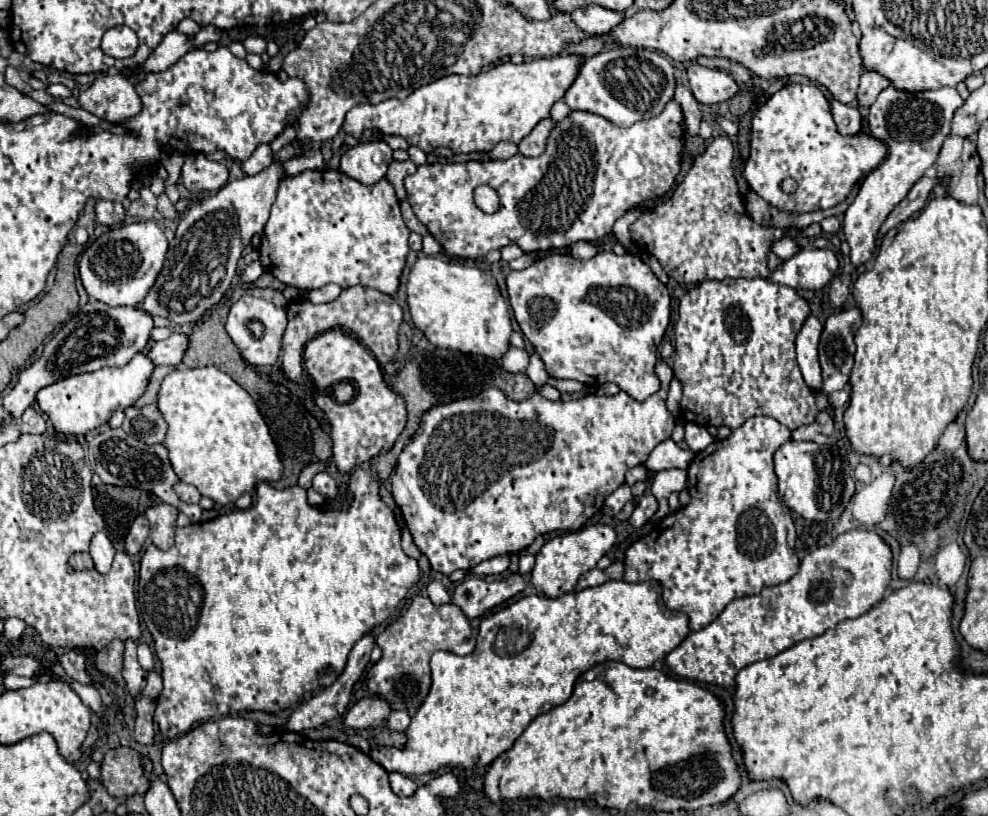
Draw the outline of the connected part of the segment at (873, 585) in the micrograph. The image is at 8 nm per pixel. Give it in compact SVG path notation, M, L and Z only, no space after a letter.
M870 530L844 532L830 546L822 546L810 552L802 560L800 572L788 582L764 588L756 596L738 598L730 602L712 624L708 624L698 632L688 634L682 640L682 644L664 658L664 664L682 678L704 684L716 684L722 688L734 688L734 676L738 674L734 670L742 670L752 662L772 658L806 638L816 638L846 618L858 618L866 614L870 606L882 600L884 590L890 582L890 570L892 570L890 546L876 532Z

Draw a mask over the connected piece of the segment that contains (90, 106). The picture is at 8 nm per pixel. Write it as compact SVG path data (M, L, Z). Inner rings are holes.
M106 74L78 96L80 108L112 124L134 118L140 110L140 98L134 86L122 74Z

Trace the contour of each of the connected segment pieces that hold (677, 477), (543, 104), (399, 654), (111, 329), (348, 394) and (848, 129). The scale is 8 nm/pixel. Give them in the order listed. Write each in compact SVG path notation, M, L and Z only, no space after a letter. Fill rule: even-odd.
M660 470L650 486L650 492L654 494L654 498L658 500L658 510L656 516L651 521L656 525L664 516L668 516L670 508L668 508L668 496L672 492L680 492L686 488L686 470Z
M562 54L562 56L538 58L538 60L532 60L532 62L522 62L522 64L504 62L504 64L500 64L500 66L492 66L490 70L482 70L482 72L480 72L480 74L476 74L476 76L458 76L458 74L444 76L444 78L440 78L440 80L436 80L436 82L430 82L430 84L426 84L426 86L422 86L422 88L414 90L414 92L412 92L408 98L404 98L404 100L390 98L390 100L380 102L380 104L374 104L374 106L372 106L372 104L358 104L358 106L354 106L354 108L348 112L348 118L344 120L344 130L346 130L346 134L352 134L354 138L362 138L364 128L378 130L378 132L382 132L382 134L398 134L398 136L406 138L406 142L408 142L408 144L422 148L426 154L428 154L428 152L432 152L432 150L434 150L434 148L438 148L438 146L448 146L448 148L452 148L456 154L462 154L462 152L464 152L464 154L468 154L468 152L490 152L490 150L494 148L494 144L498 144L498 142L502 142L502 140L510 140L510 142L518 144L524 136L528 136L528 134L532 132L532 128L534 128L540 120L544 120L544 118L548 118L548 116L550 116L550 108L552 108L552 104L554 104L556 100L560 100L560 98L566 94L566 90L572 86L574 78L578 76L578 66L582 64L582 58L586 58L586 56L578 56L578 54Z
M416 596L410 608L376 638L376 644L382 650L382 658L368 672L370 692L386 696L394 710L408 710L408 714L414 714L430 690L430 656L438 650L466 656L474 650L476 638L468 618L458 606L452 602L434 606L430 598Z
M90 298L90 302L78 310L72 320L68 320L58 334L50 338L50 342L44 346L44 352L38 362L28 366L20 372L18 384L4 396L4 410L12 418L20 418L22 412L32 406L36 394L40 388L54 384L70 374L80 372L94 372L104 366L124 366L132 360L132 356L148 344L148 336L152 332L154 324L150 314L146 310L136 306L106 306L104 302L98 302Z
M347 381L336 384L336 390L332 390L332 398L334 398L336 402L350 402L350 400L354 398L354 394L356 394L354 386Z
M832 100L832 114L838 130L842 134L858 134L862 128L862 116L856 108Z

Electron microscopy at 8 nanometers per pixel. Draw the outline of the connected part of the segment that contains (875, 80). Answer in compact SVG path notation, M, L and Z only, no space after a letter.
M864 72L860 78L860 86L858 86L858 104L862 108L870 108L874 104L876 96L888 86L890 86L890 82L884 76L880 76L878 72Z

